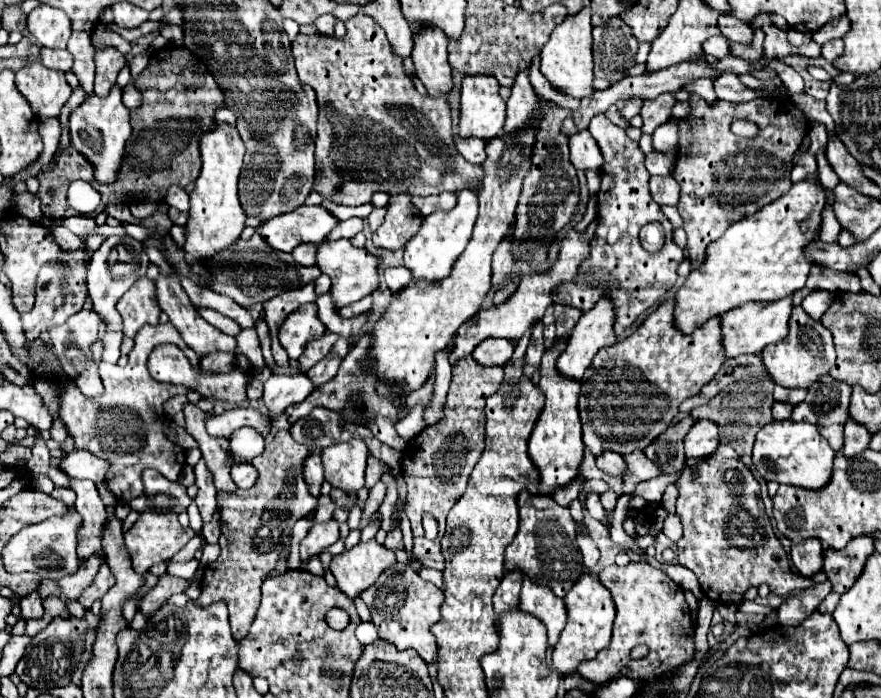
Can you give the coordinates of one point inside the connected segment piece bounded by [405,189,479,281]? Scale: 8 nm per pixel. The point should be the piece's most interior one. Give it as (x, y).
(431, 253)

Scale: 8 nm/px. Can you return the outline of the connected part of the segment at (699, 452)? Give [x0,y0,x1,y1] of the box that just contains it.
[685,421,719,461]

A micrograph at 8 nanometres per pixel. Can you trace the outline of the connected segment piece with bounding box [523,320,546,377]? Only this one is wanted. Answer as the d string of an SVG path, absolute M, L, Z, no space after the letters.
M539 320L532 328L530 343L524 355L525 365L523 372L526 377L531 377L531 375L538 371L541 366L542 356L546 351L543 328L544 324L541 320Z

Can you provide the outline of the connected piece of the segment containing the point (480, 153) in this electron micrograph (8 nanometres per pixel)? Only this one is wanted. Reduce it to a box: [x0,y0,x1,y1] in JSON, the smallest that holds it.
[453,135,485,163]

